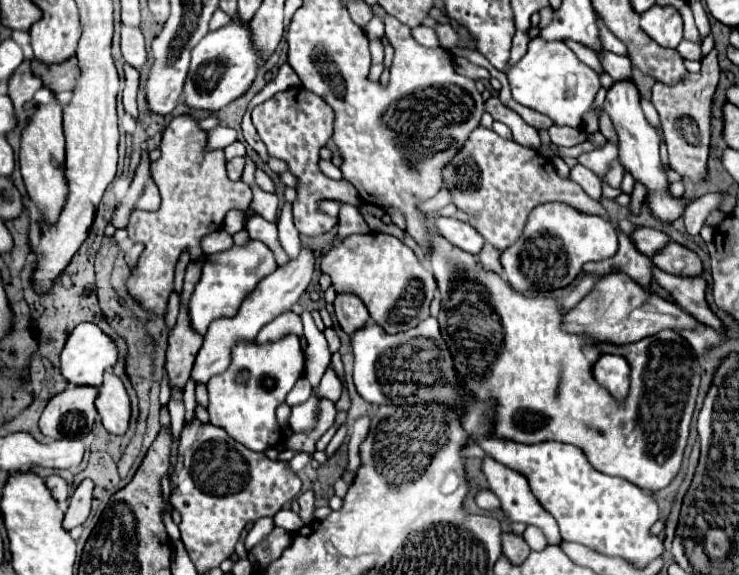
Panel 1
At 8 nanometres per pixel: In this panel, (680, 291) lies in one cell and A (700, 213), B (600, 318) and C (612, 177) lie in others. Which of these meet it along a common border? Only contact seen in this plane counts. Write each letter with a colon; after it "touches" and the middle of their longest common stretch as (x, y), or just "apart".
A: apart
B: touches (687, 311)
C: apart

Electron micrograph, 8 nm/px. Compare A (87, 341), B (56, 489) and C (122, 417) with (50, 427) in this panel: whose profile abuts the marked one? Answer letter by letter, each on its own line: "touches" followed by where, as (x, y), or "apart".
A: touches (82, 385)
B: apart
C: touches (95, 404)

